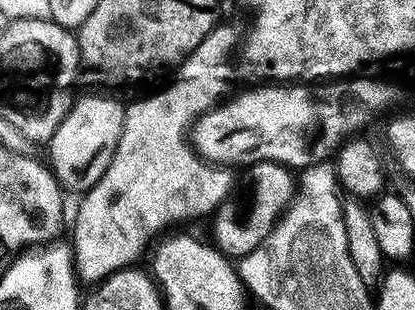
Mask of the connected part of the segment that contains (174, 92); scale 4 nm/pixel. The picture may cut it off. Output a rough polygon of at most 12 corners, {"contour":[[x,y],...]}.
{"contour":[[235,29],[181,80],[126,107],[73,228],[77,275],[134,267],[168,228],[211,216],[234,173],[189,131],[226,99]]}

